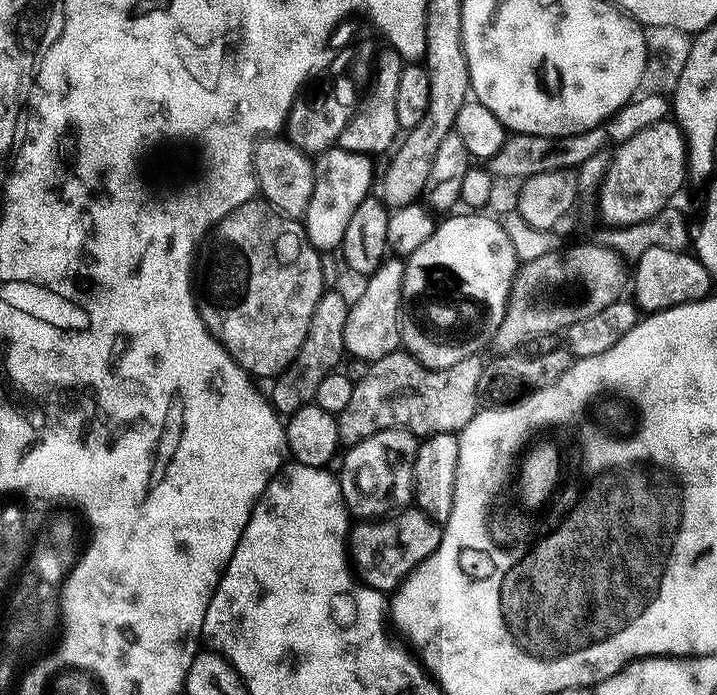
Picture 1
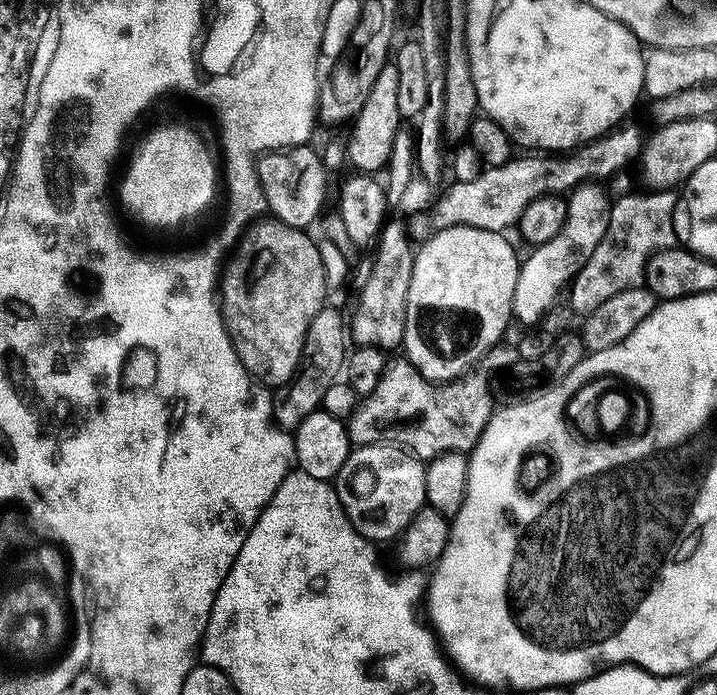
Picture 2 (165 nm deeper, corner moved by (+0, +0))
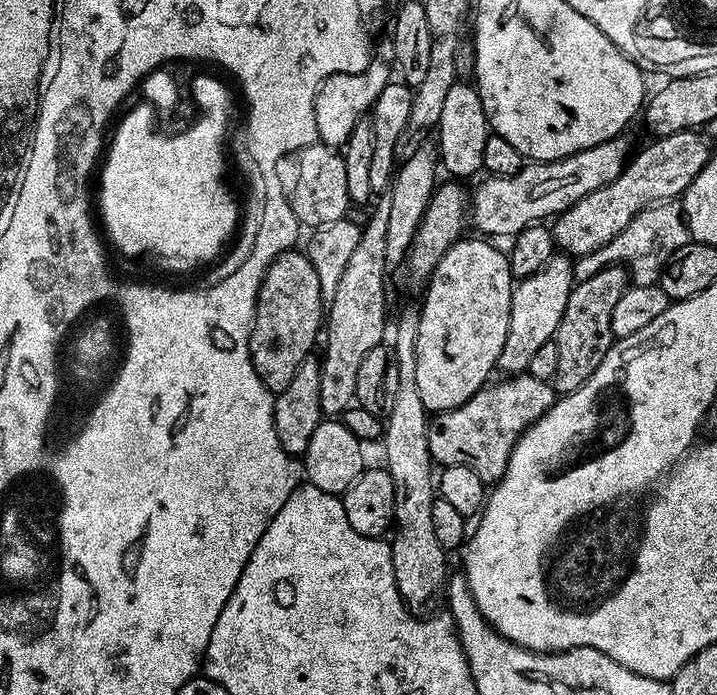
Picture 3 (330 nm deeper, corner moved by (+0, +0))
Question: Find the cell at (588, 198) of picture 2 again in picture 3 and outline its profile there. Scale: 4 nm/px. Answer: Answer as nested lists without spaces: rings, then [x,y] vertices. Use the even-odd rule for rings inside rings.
[[[558,252],[540,270],[513,287],[510,330],[506,330],[506,346],[502,346],[502,354],[498,354],[496,363],[496,368],[504,371],[501,373],[527,373],[530,357],[555,337],[558,322],[562,322],[562,314],[566,314],[566,302],[570,302],[573,283],[573,261],[565,253]]]

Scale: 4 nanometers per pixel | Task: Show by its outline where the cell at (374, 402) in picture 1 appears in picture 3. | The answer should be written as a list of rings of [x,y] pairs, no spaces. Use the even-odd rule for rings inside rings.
[[[512,374],[500,379],[504,380],[498,381],[497,384],[489,382],[479,388],[462,406],[449,412],[435,413],[428,425],[429,454],[433,461],[440,466],[470,466],[470,470],[474,470],[478,478],[482,478],[488,486],[495,485],[496,481],[504,477],[504,471],[508,469],[508,459],[521,434],[546,410],[550,410],[550,406],[558,399],[556,389],[549,381],[539,380],[527,374]]]

